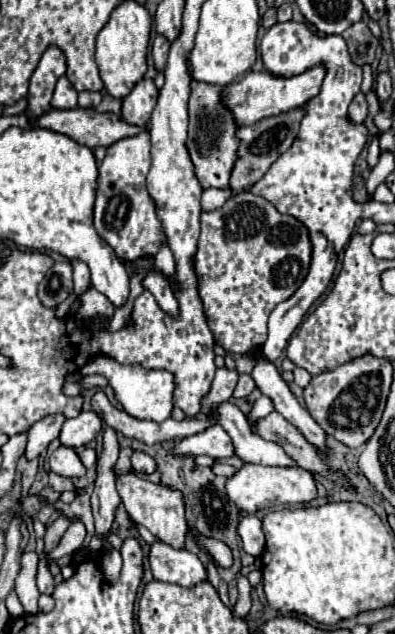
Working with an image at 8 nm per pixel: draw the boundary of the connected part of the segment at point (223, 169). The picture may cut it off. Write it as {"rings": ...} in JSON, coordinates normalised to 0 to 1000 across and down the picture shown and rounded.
{"rings":[[[481,129],[481,161],[476,161],[476,218],[471,230],[481,237],[481,252],[491,256],[491,271],[511,297],[582,297],[582,268],[592,268],[592,249],[603,249],[603,199],[592,183],[562,161],[562,136],[522,136],[511,129]]]}

